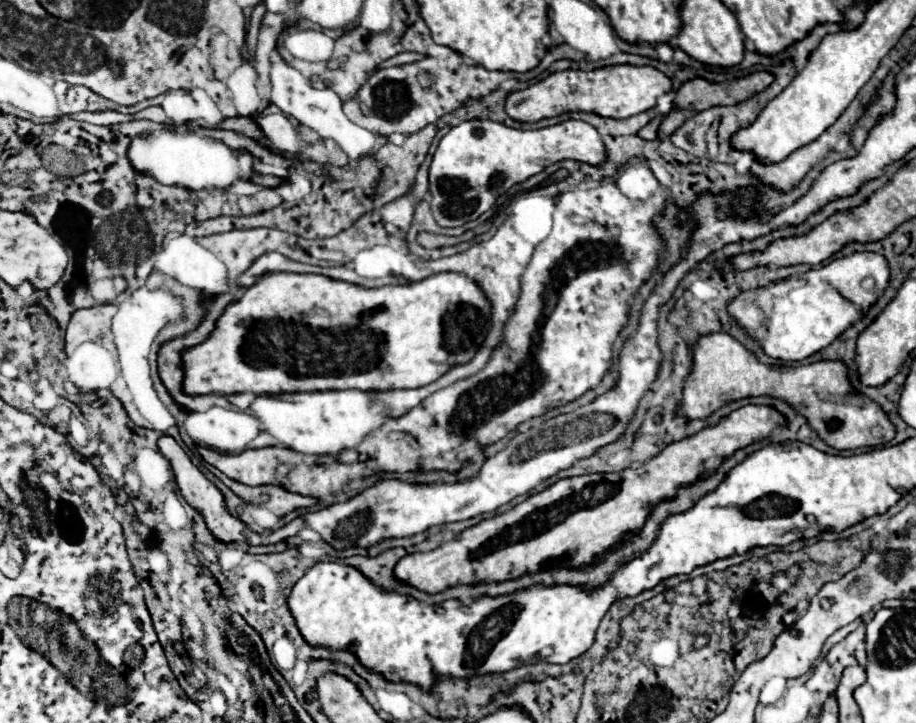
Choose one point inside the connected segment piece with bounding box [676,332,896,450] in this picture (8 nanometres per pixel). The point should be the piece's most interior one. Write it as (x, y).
(722, 370)

